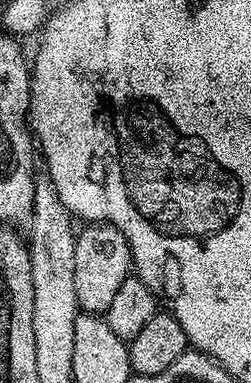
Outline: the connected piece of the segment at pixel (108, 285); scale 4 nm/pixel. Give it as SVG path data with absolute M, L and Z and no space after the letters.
M92 222L77 231L74 246L74 294L77 305L85 313L107 313L118 286L126 282L132 271L132 251L124 235L114 226Z

